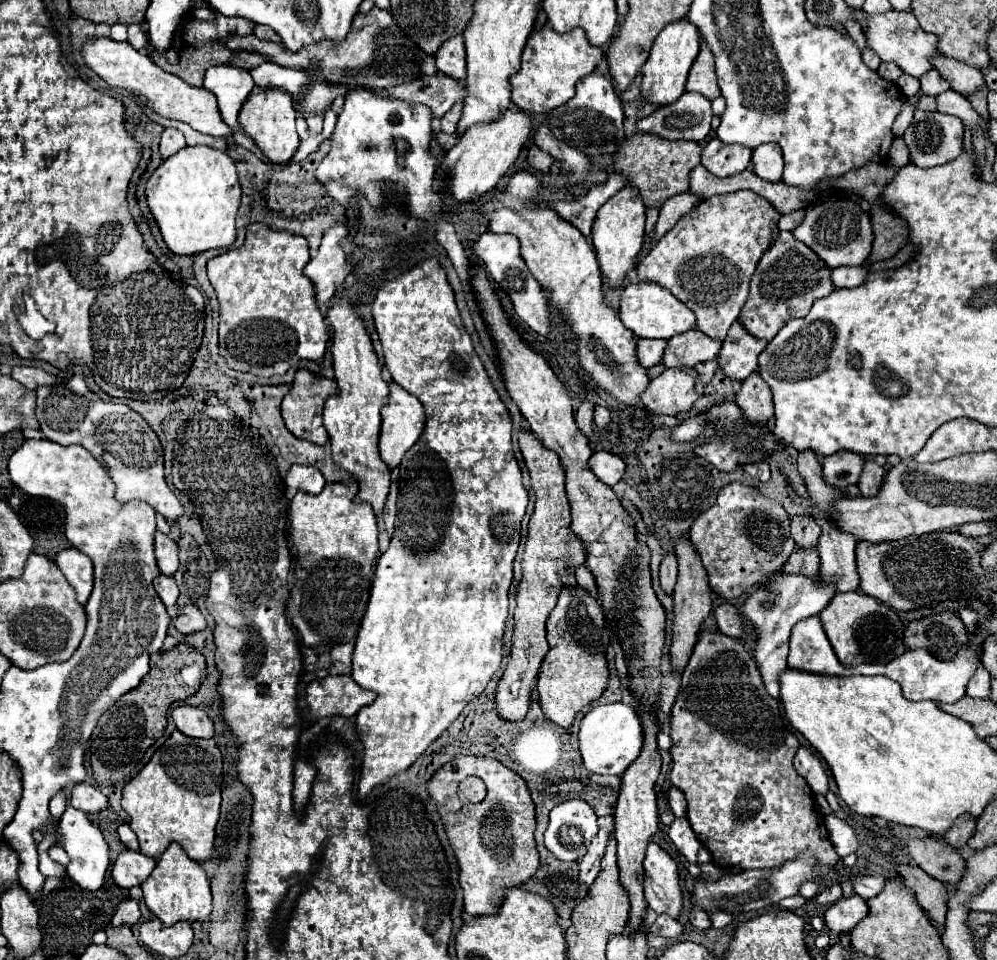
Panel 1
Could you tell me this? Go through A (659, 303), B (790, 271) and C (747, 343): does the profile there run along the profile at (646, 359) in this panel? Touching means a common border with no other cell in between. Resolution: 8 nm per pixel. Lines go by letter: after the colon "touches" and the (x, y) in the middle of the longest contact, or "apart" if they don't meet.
A: touches (651, 338)
B: apart
C: apart

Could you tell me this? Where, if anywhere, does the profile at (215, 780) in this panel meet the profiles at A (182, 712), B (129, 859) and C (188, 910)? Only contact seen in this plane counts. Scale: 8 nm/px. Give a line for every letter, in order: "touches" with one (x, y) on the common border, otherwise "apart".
A: touches (192, 737)
B: touches (148, 855)
C: touches (182, 849)

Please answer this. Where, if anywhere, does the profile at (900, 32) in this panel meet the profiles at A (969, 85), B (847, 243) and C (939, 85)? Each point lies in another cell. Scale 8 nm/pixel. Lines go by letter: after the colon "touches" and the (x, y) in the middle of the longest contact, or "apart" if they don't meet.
A: touches (930, 62)
B: apart
C: touches (925, 73)

